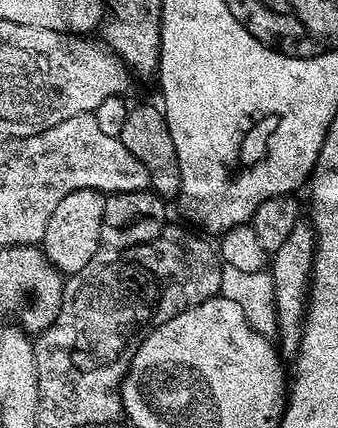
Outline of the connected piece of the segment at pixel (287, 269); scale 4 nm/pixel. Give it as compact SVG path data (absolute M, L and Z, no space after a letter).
M302 219L291 230L291 235L283 242L283 247L271 255L273 290L275 291L275 311L277 312L276 344L282 358L296 358L301 342L301 332L305 326L305 306L309 299L309 279L313 276L313 252L317 246L317 236L308 220Z

